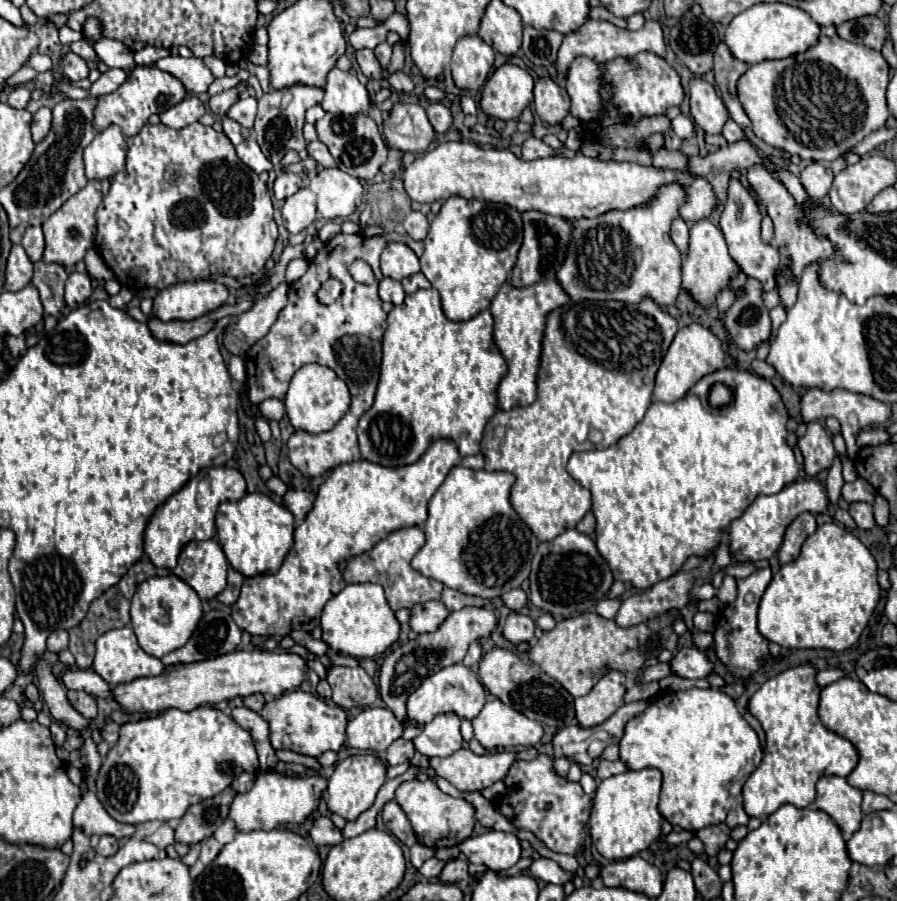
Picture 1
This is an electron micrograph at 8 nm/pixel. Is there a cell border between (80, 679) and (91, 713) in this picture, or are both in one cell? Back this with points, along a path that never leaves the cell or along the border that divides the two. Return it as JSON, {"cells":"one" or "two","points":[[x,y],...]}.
{"cells":"two","points":[[67,689],[88,692],[88,694],[94,695],[97,698]]}

